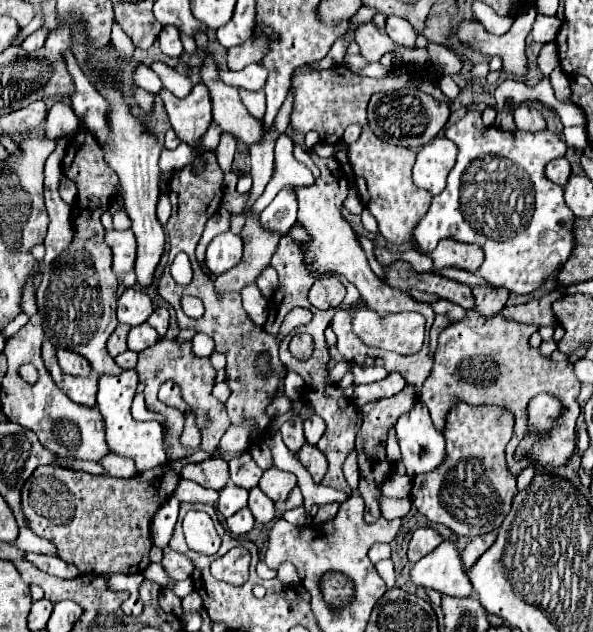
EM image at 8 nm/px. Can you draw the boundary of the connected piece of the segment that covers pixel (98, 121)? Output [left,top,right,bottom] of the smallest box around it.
[65,51,109,145]

